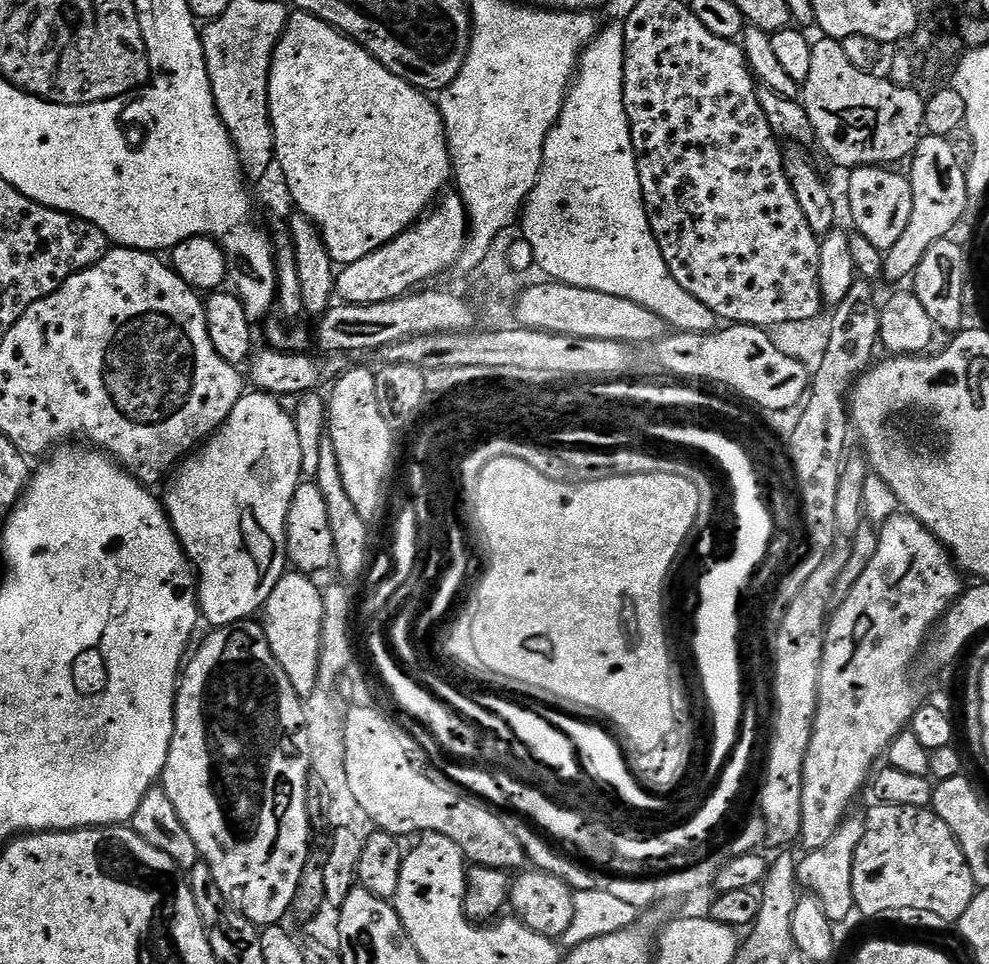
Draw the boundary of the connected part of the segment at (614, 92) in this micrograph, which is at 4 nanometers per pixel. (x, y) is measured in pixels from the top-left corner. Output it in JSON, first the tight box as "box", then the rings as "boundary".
{"box":[522,24,718,332],"boundary":[[[608,24],[597,31],[592,43],[587,44],[584,53],[580,56],[580,62],[576,69],[571,88],[568,89],[568,97],[564,99],[562,110],[556,119],[556,125],[550,130],[550,134],[544,143],[544,161],[542,170],[538,174],[538,182],[534,190],[524,202],[522,209],[523,240],[530,242],[534,250],[536,259],[535,267],[541,268],[545,272],[549,281],[557,284],[569,284],[578,286],[586,290],[598,290],[602,294],[614,294],[614,298],[629,299],[630,302],[637,303],[638,306],[645,307],[646,310],[653,311],[658,318],[662,318],[669,329],[677,332],[710,332],[717,327],[718,318],[698,298],[686,294],[678,282],[674,282],[671,270],[666,266],[666,258],[662,258],[662,250],[652,233],[652,227],[648,221],[648,211],[644,205],[644,195],[642,194],[642,182],[638,178],[638,162],[636,161],[636,151],[632,145],[632,135],[630,134],[630,122],[626,114],[624,105],[624,25]]]}

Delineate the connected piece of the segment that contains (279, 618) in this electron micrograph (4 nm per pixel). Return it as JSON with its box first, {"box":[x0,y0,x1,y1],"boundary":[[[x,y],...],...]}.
{"box":[262,570,324,698],"boundary":[[[295,570],[285,571],[284,577],[270,590],[270,598],[262,609],[264,633],[278,666],[286,670],[290,686],[301,698],[309,698],[318,689],[320,635],[323,624],[324,594],[311,575]]]}

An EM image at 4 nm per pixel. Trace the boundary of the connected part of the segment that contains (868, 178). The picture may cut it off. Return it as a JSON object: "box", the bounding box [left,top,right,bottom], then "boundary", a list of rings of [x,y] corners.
{"box":[848,166,912,250],"boundary":[[[869,166],[867,168],[851,169],[848,180],[848,208],[852,211],[855,231],[861,232],[873,246],[886,250],[898,242],[899,236],[906,231],[906,222],[910,222],[912,209],[912,181],[907,175],[899,176],[896,170],[884,166]]]}

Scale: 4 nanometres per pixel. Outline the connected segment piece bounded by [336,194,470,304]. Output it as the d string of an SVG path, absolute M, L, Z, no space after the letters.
M441 195L435 207L398 238L366 254L366 258L358 258L358 262L343 265L336 274L336 296L346 304L390 302L419 289L419 284L434 279L439 272L455 269L470 229L464 201L459 195L448 195Z

